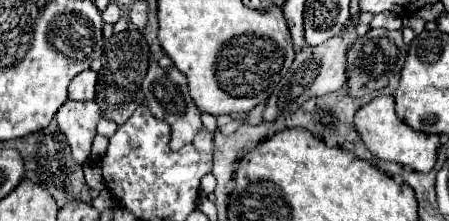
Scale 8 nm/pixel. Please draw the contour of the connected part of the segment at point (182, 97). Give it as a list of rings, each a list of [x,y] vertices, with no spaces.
[[[150,59],[148,65],[148,73],[142,81],[142,91],[146,95],[146,103],[152,111],[154,117],[164,119],[172,125],[172,149],[178,149],[186,143],[192,143],[196,129],[200,129],[202,121],[200,121],[200,111],[194,105],[190,93],[188,93],[188,85],[186,85],[186,75],[180,73],[176,67],[160,67],[154,59]]]

